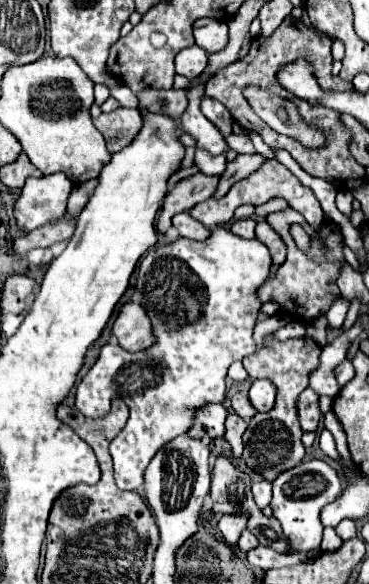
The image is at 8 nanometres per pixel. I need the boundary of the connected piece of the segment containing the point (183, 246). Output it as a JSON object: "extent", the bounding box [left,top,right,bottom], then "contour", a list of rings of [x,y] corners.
{"extent":[75,227,271,491],"contour":[[[215,227],[211,229],[207,241],[191,241],[179,237],[169,245],[149,249],[141,265],[135,291],[141,295],[141,307],[151,319],[155,343],[147,351],[137,353],[115,351],[115,345],[111,343],[103,345],[95,365],[81,379],[75,397],[75,407],[87,417],[107,415],[107,411],[111,411],[111,399],[115,397],[127,403],[127,425],[109,445],[117,487],[125,491],[143,489],[143,471],[155,457],[155,451],[191,427],[193,409],[205,403],[221,403],[225,399],[225,379],[229,365],[255,353],[251,333],[261,307],[255,291],[269,277],[271,255],[261,241],[247,241],[223,227]]]}

